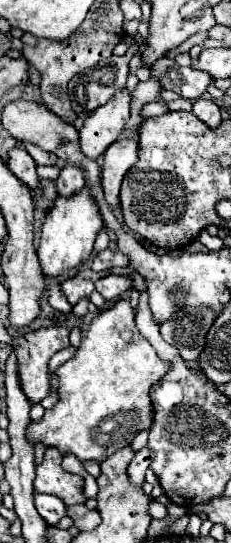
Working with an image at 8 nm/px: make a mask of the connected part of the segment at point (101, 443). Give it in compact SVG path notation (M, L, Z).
M130 300L116 302L110 310L100 312L90 322L90 330L82 338L76 356L64 362L56 370L56 374L60 376L60 386L58 386L60 400L52 410L44 412L40 422L30 424L28 428L30 442L32 444L44 442L46 446L58 448L62 454L72 452L80 460L98 460L98 462L106 460L116 450L130 446L130 442L138 432L148 430L152 426L152 400L148 398L148 390L168 370L170 362L164 362L160 356L156 356L152 344L136 330Z

